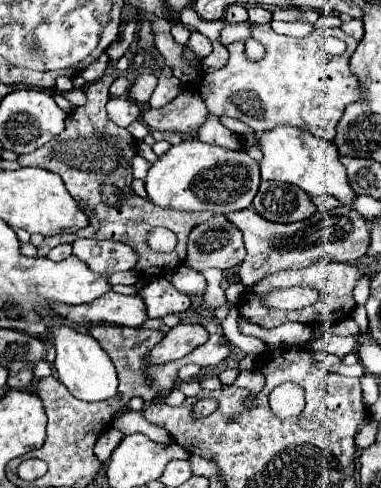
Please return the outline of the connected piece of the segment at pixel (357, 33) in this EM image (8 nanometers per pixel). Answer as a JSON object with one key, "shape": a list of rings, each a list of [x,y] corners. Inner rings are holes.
{"shape":[[[351,19],[342,23],[342,29],[346,31],[347,35],[354,37],[356,41],[360,41],[364,35],[363,21],[362,19]]]}

